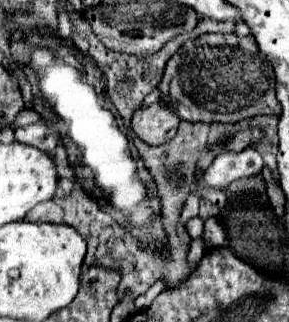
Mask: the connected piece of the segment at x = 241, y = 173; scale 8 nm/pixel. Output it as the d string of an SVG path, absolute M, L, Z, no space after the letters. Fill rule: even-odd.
M248 147L240 153L218 155L214 163L204 171L204 177L198 185L226 189L228 183L254 173L260 173L260 151Z

